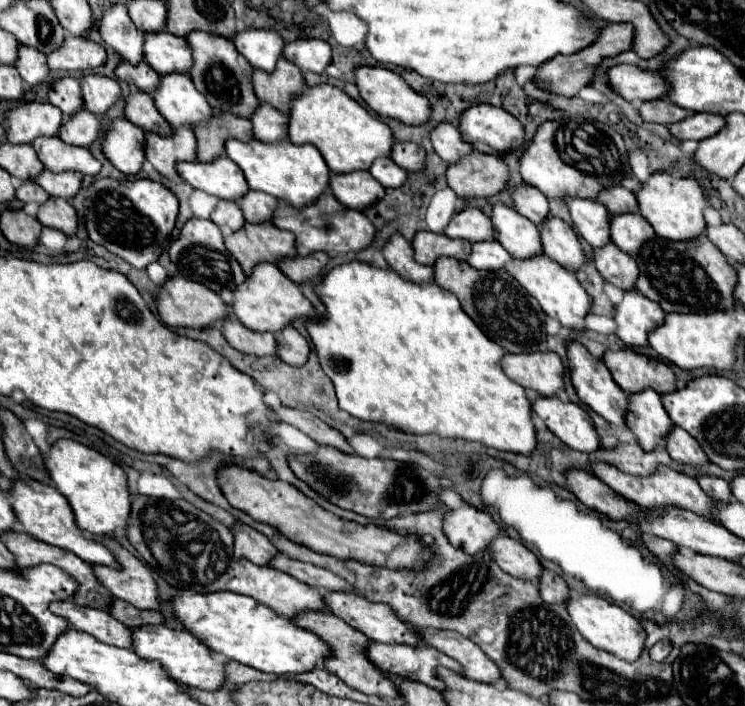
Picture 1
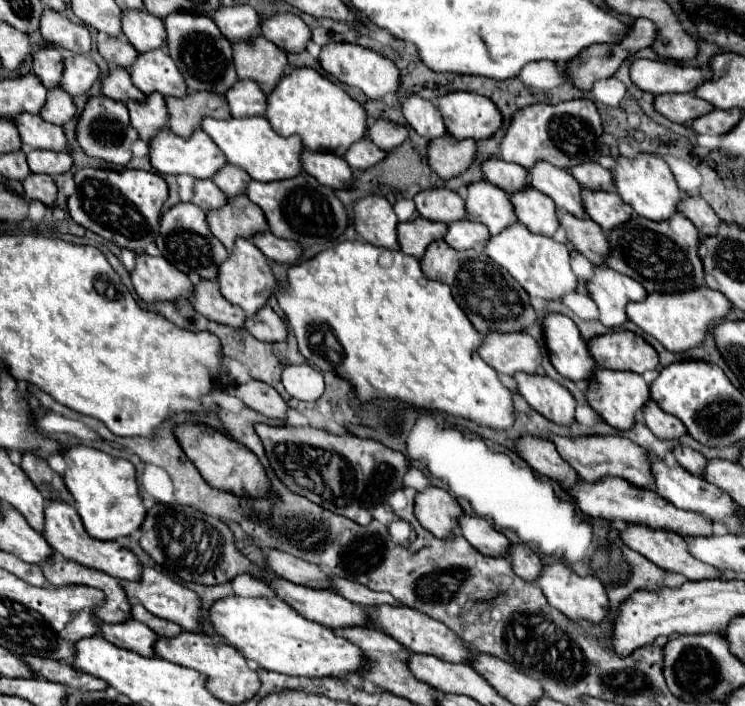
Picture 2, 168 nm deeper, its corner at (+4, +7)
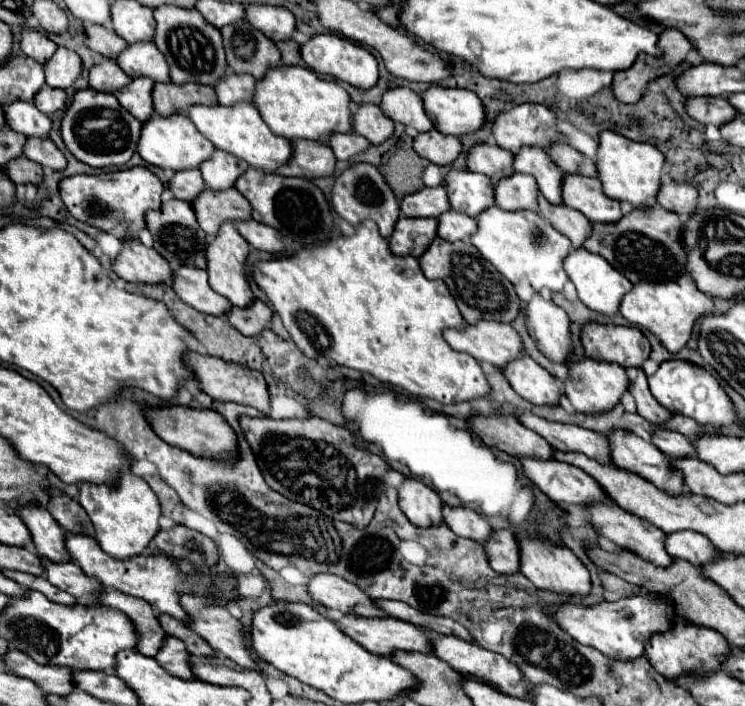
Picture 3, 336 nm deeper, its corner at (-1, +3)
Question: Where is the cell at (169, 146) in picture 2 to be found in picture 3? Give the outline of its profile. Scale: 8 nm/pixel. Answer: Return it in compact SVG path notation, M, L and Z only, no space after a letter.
M174 115L174 117L152 117L144 127L140 135L138 153L140 157L156 165L160 169L172 169L172 171L186 171L186 169L198 169L206 159L212 157L216 147L200 131L194 127L188 115Z

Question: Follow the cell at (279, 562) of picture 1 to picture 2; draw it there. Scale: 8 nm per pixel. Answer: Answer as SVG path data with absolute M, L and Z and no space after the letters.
M331 577L331 587L335 587L335 591L339 595L343 595L345 599L369 609L369 607L377 607L377 605L401 605L393 595L389 593L377 593L371 591L367 587L363 587L361 583L349 581L349 579L339 579L339 577Z

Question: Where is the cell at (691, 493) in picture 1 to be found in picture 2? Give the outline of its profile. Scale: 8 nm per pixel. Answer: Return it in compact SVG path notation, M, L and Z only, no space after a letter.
M551 435L551 441L555 443L559 455L577 471L577 475L585 481L599 481L607 475L627 479L629 483L635 483L637 487L649 487L653 483L651 475L651 465L647 461L647 451L627 437L621 435L585 435L585 437L559 437Z

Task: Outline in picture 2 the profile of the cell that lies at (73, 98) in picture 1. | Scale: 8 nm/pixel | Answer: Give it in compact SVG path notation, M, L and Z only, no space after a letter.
M41 47L31 51L33 57L33 73L43 81L47 89L59 87L63 75L63 57L53 47Z

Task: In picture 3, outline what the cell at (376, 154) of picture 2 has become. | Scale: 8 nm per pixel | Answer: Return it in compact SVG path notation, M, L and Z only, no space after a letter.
M352 133L332 135L328 145L332 147L336 159L340 159L340 161L350 161L354 155L358 155L358 153L362 153L362 151L366 151L370 147L368 139L364 139L362 135L356 135L356 133L354 135Z

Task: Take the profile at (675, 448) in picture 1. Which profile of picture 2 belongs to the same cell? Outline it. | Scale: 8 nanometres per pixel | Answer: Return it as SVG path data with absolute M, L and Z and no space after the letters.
M651 399L647 401L647 405L643 405L643 419L645 419L645 425L659 437L659 439L679 439L681 435L687 433L685 425L665 413L659 405L655 405Z

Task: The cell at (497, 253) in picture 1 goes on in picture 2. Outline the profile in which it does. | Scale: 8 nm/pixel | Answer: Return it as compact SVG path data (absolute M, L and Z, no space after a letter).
M461 219L447 225L445 243L449 243L453 249L475 249L481 247L489 239L487 227L483 223L475 223L469 219Z

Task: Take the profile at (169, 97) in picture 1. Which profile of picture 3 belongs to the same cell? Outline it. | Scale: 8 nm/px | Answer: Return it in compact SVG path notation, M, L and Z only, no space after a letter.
M152 41L128 45L128 49L118 55L116 63L132 79L150 77L156 83L170 83L172 81L170 67L168 67L164 55L160 53L160 49Z

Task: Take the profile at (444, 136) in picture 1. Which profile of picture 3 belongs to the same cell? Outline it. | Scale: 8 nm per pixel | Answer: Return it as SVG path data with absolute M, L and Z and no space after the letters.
M396 87L396 89L386 91L380 107L390 119L404 123L406 127L412 127L416 133L426 133L434 129L432 119L426 115L422 97L414 93L412 89Z

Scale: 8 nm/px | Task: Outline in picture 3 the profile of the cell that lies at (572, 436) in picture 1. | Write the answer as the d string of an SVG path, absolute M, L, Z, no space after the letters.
M528 355L504 367L504 375L512 383L512 389L534 405L556 407L562 397L558 381Z

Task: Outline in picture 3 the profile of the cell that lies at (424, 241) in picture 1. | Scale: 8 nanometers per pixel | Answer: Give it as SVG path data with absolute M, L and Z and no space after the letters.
M400 217L390 239L390 249L394 255L412 255L418 259L428 249L436 235L438 235L436 219Z

